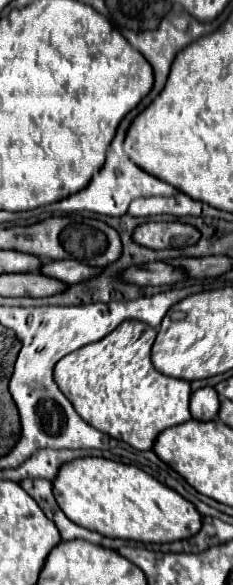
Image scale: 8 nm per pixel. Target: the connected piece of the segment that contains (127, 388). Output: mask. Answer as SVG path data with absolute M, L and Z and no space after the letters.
M123 321L109 337L103 337L101 341L89 343L87 347L81 347L73 353L69 353L65 359L61 359L55 365L55 383L61 387L63 395L73 403L75 411L95 429L121 439L129 443L135 449L151 449L153 441L161 431L167 427L185 423L191 419L189 413L189 395L191 387L183 379L173 379L157 369L153 369L151 363L151 345L155 341L157 331L141 321Z

